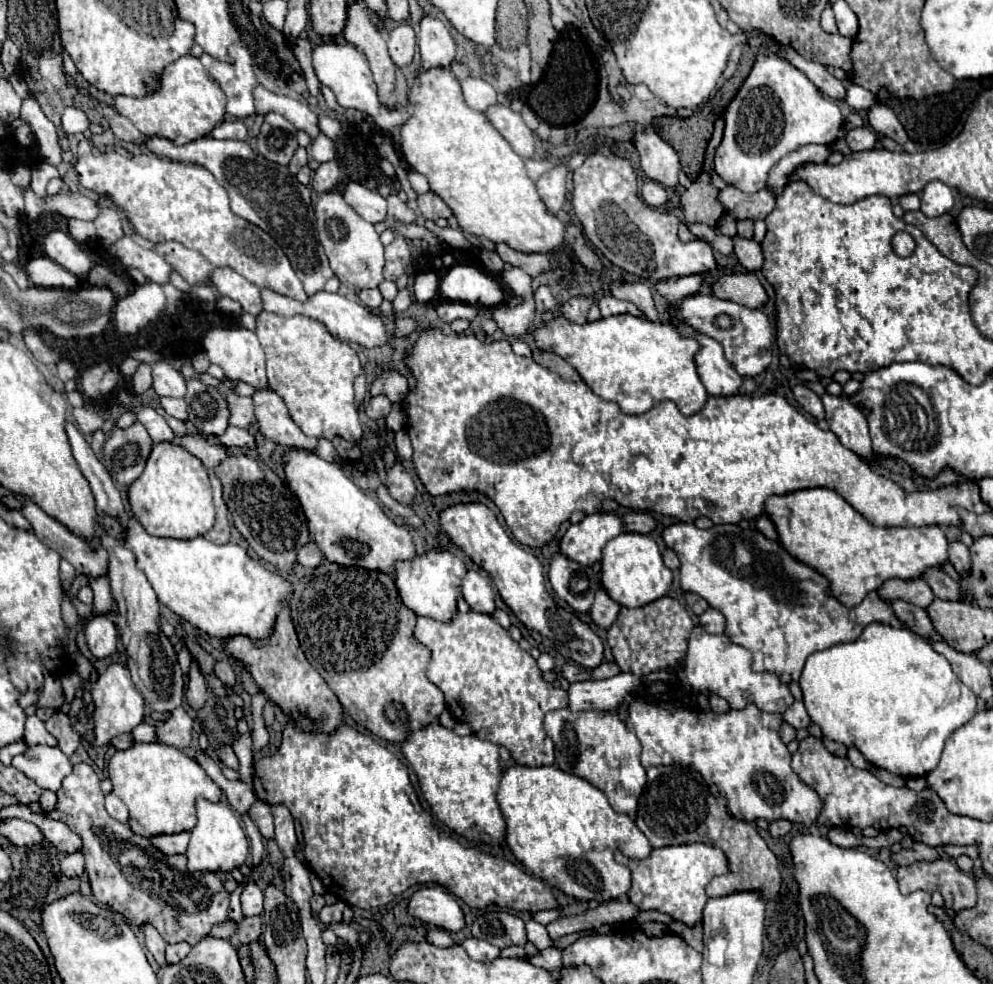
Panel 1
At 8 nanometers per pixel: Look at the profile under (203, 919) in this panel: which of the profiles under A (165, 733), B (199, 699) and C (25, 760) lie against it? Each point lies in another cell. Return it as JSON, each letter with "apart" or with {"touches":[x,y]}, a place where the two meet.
{"A":"apart","B":"apart","C":{"touches":[64,777]}}

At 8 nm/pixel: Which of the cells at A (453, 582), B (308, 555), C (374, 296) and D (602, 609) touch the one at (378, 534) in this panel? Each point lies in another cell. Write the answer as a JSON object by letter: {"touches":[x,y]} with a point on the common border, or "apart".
{"A":{"touches":[401,560]},"B":{"touches":[318,548]},"C":"apart","D":"apart"}

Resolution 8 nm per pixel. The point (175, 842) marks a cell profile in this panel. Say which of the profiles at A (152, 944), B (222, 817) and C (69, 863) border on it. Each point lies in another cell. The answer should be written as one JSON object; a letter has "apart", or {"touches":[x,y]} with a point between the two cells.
{"A":"apart","B":{"touches":[188,842]},"C":"apart"}

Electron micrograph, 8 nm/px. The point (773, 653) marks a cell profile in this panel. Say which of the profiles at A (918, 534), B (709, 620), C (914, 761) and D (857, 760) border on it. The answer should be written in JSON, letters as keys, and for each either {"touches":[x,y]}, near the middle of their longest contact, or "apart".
{"A":{"touches":[824,578]},"B":{"touches":[722,614]},"C":{"touches":[847,642]},"D":"apart"}

